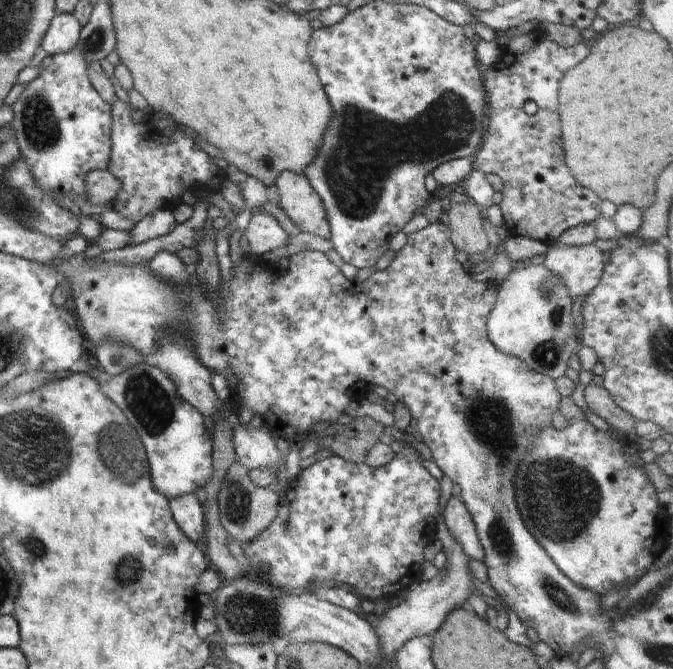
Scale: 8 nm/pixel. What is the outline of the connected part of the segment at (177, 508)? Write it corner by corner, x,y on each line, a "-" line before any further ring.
194,494
170,499
169,507
180,530
194,544
200,540
205,540
205,512

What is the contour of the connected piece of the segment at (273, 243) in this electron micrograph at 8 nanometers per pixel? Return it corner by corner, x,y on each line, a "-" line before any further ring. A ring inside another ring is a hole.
262,207
251,212
250,223
245,230
252,252
261,255
273,250
287,248
290,235
280,222

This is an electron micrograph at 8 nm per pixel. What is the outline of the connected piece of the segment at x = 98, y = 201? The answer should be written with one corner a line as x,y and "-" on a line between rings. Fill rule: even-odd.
91,170
84,180
87,202
90,205
104,206
108,202
112,203
121,187
120,179
112,176
108,170

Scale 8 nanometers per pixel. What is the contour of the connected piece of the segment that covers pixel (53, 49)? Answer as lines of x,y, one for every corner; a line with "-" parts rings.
55,14
49,30
42,39
41,48
47,55
57,55
72,50
79,41
81,27
72,14

